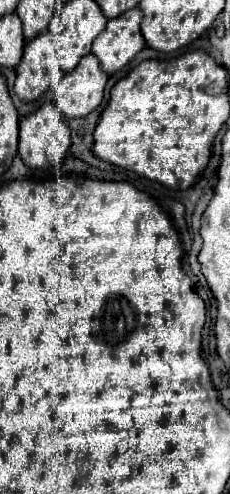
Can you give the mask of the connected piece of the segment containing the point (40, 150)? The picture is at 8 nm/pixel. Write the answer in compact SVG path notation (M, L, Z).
M54 101L44 103L38 111L30 113L20 121L18 155L28 167L32 169L59 167L65 160L68 147L70 147L70 128L62 113L58 113L58 107L54 105Z

